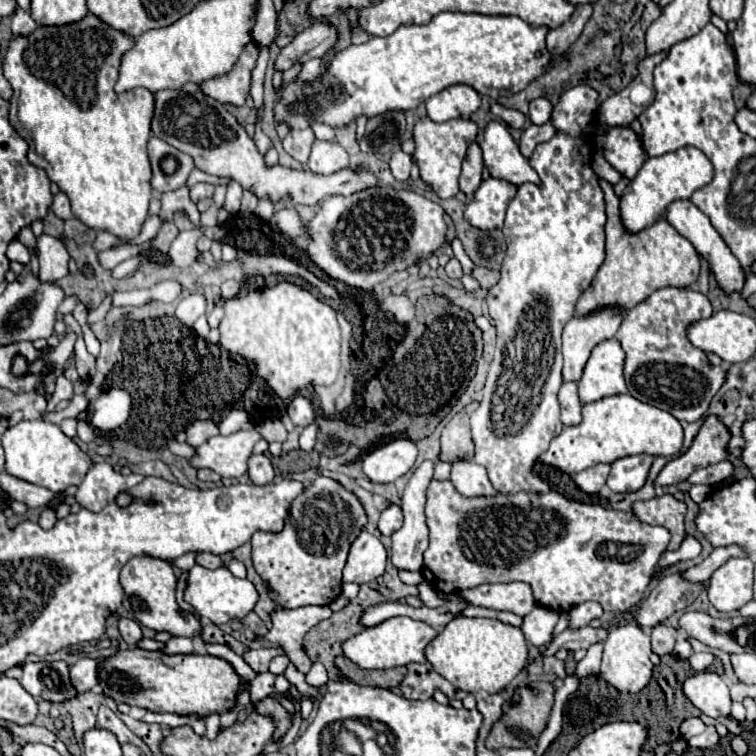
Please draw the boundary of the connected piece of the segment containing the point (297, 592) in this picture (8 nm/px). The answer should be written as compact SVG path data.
M319 476L291 504L283 532L255 532L251 538L253 568L277 592L277 604L283 608L301 608L309 604L327 606L341 594L341 570L349 546L367 524L367 514L357 496L331 478Z

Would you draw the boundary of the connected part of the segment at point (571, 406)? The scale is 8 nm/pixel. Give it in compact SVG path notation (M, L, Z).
M563 382L559 390L559 402L561 402L561 422L565 426L581 424L581 402L577 396L575 382Z

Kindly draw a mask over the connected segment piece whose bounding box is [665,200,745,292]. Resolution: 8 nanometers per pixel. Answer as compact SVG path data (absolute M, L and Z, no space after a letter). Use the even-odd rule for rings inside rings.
M679 200L679 202L673 202L667 210L667 218L665 218L681 236L685 236L693 246L695 250L711 264L711 272L715 274L719 286L725 290L725 292L741 292L743 284L745 284L745 272L739 264L739 260L731 254L731 250L727 248L727 244L721 240L721 236L717 234L717 230L713 228L713 224L709 222L709 218L703 214L703 212L697 212L697 208L693 208L693 204L689 200Z

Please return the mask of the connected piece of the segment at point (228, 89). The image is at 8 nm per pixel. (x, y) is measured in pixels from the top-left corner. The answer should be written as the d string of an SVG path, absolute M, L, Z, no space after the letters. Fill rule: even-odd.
M251 40L237 64L225 74L225 76L217 76L213 80L207 80L205 84L201 84L201 92L205 92L205 96L221 102L221 104L233 104L233 106L243 106L247 96L249 96L249 88L251 88L251 70L255 68L259 56L259 46L255 40Z

